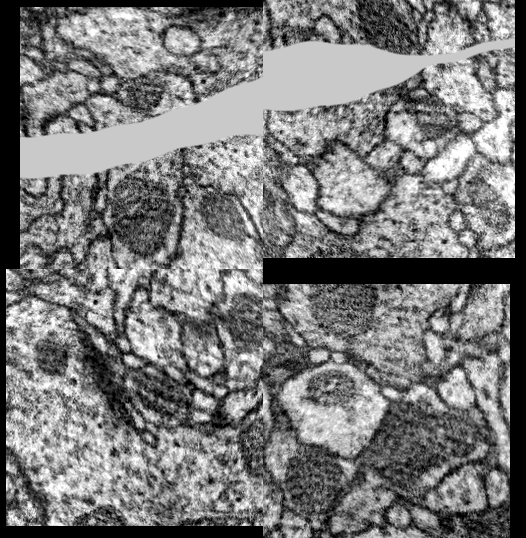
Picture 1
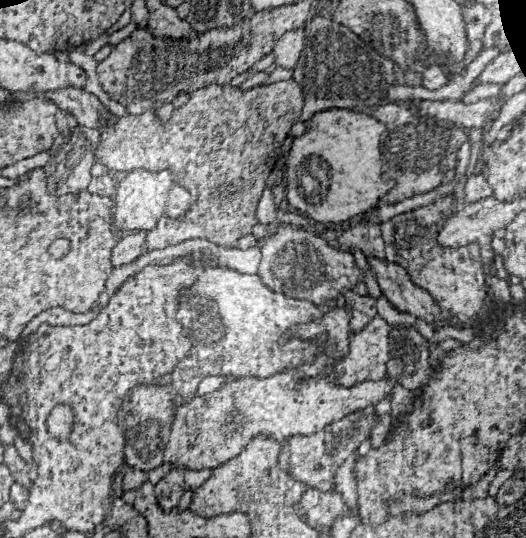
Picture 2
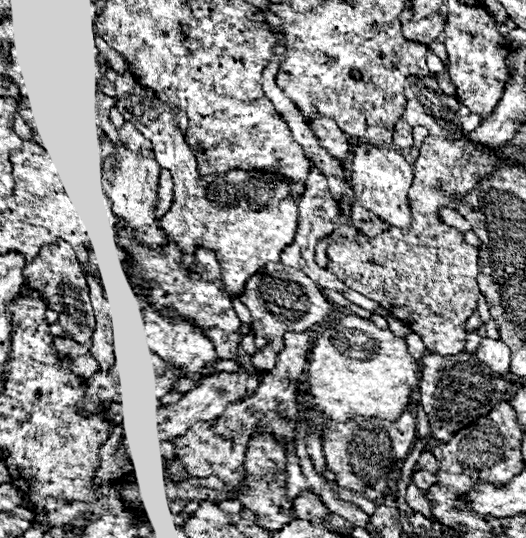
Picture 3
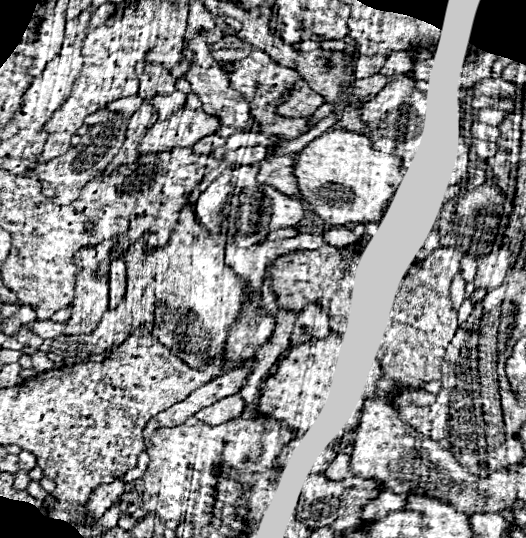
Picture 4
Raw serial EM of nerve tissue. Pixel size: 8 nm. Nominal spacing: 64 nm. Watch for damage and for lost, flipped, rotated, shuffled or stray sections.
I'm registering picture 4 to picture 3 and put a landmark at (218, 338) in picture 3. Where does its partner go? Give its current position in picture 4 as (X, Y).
(197, 148)

